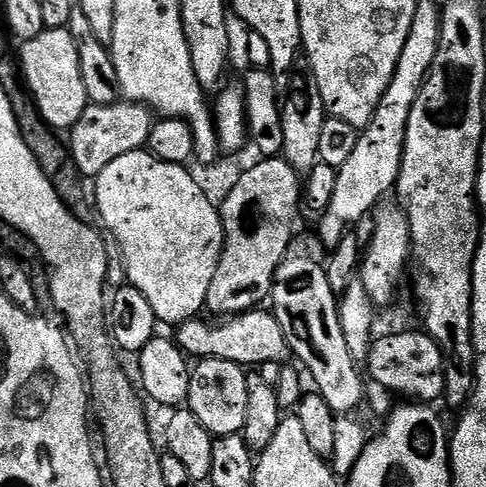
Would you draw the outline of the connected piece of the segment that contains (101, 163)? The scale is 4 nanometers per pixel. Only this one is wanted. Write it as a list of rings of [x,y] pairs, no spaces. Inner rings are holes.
[[[120,100],[113,104],[88,105],[81,112],[81,120],[73,124],[69,131],[69,158],[76,170],[84,176],[101,173],[113,160],[121,156],[129,156],[129,152],[137,152],[146,147],[153,114],[148,107],[138,102]]]

